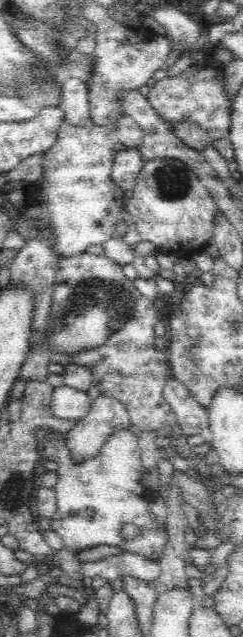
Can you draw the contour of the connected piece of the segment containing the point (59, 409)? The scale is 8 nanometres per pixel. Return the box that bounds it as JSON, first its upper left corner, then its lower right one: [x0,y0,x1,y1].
[51,385,92,421]

